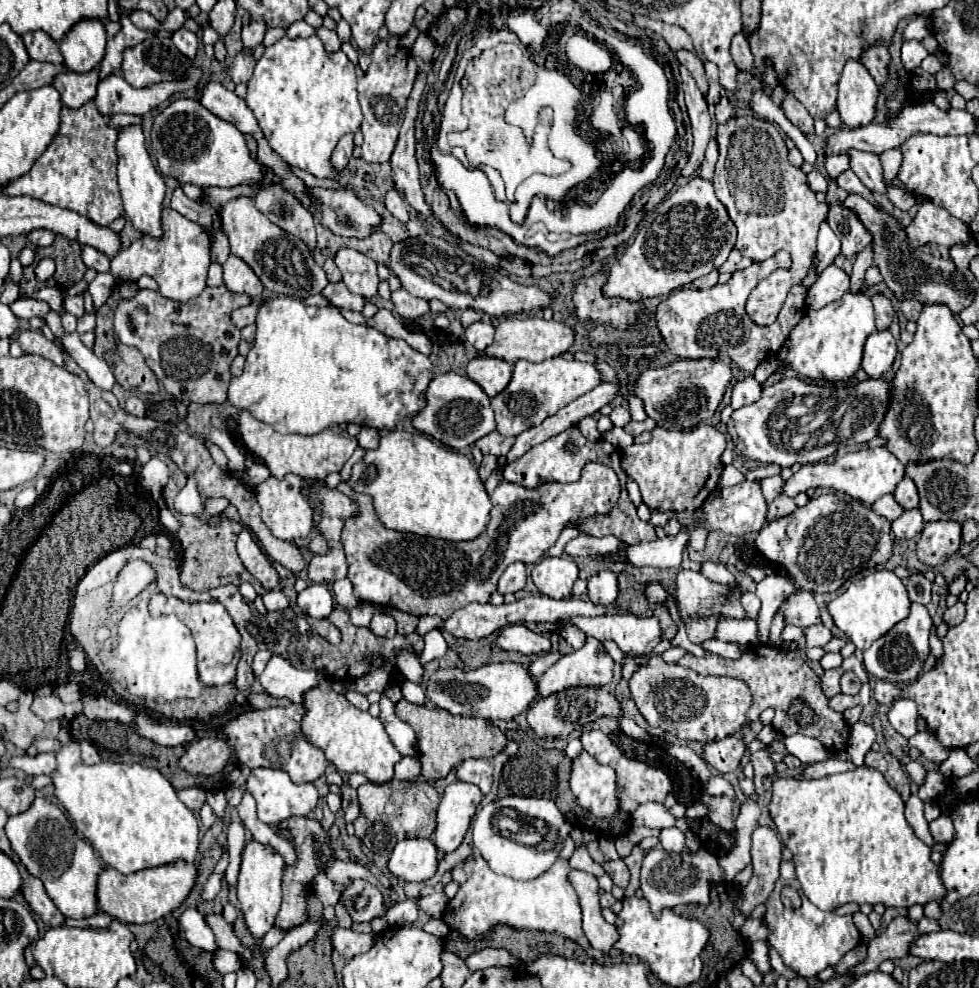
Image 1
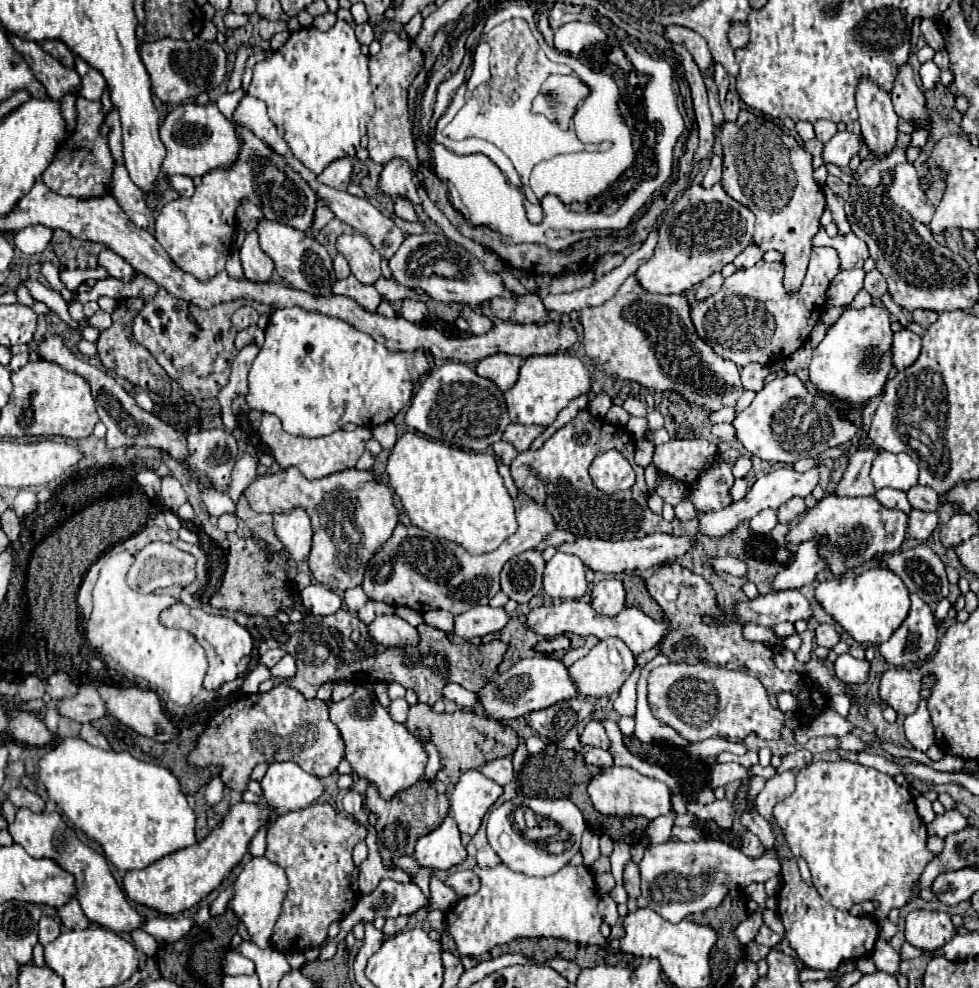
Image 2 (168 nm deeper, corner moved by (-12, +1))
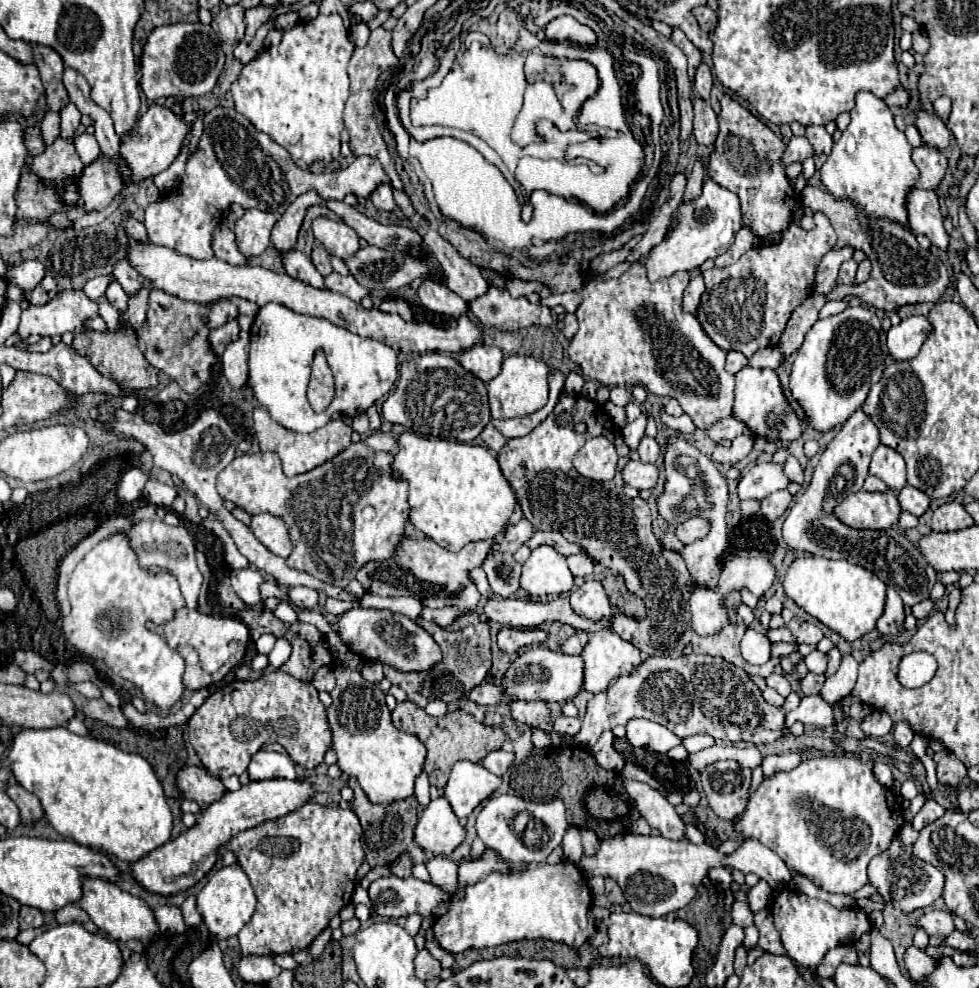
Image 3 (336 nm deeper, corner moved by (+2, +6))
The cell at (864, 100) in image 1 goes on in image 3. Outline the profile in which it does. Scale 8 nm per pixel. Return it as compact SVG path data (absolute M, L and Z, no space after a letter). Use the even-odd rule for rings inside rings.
M859 92L851 110L851 124L835 142L827 162L821 166L821 182L837 200L849 200L865 218L887 218L907 226L907 194L919 180L919 168L911 160L911 144L897 130L887 104L869 94Z

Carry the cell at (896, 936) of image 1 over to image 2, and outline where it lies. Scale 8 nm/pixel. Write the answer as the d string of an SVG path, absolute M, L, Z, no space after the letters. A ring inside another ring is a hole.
M911 911L905 919L905 939L923 951L941 949L955 935L951 917L941 911Z

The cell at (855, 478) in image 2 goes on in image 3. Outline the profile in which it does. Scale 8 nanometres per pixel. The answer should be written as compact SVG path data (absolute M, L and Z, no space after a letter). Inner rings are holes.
M861 408L855 410L851 418L843 424L843 428L837 432L837 436L827 444L807 490L791 506L783 522L783 538L793 550L805 550L813 556L833 560L845 558L851 564L859 564L877 576L881 572L881 580L897 588L903 604L909 608L921 600L927 600L933 584L937 582L935 570L925 562L915 544L907 540L905 534L893 528L885 532L855 530L841 524L841 520L837 520L835 516L835 506L847 494L859 492L863 488L871 454L879 446L879 442L879 432L873 420L869 420L869 416L865 416Z

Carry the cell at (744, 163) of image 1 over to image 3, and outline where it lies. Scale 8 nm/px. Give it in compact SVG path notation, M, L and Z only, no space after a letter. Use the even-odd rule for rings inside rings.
M729 96L721 100L721 112L717 118L721 130L711 154L709 178L741 198L743 222L757 236L765 238L771 232L783 232L791 222L793 210L801 202L801 194L789 184L785 166L779 160L785 152L785 142L777 138L765 122Z

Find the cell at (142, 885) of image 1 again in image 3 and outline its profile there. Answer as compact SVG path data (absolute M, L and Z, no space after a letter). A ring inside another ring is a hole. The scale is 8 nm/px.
M257 780L249 782L247 786L241 786L237 792L227 792L219 802L213 802L209 808L205 808L203 816L197 820L197 824L189 830L185 830L179 838L169 840L167 844L155 848L141 860L133 864L133 876L135 880L145 886L149 892L155 894L177 894L181 890L187 890L189 886L197 884L215 864L217 850L237 832L253 828L265 820L285 816L301 804L307 804L315 794L315 788L307 780Z

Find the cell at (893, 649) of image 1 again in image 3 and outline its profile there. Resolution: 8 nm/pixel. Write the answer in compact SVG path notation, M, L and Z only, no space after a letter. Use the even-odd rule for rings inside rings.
M887 588L885 612L877 620L877 630L883 636L897 636L897 634L903 632L903 618L905 618L905 612L903 612L901 596L893 588Z

